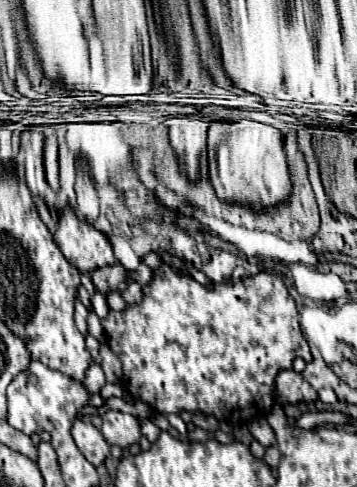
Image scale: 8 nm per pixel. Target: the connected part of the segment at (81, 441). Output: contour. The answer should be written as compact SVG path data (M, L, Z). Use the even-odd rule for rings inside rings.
M80 418L74 420L72 438L74 438L78 450L84 454L84 458L94 466L100 466L104 462L104 458L110 454L108 442L100 434L100 430L94 428L88 420L80 420Z

